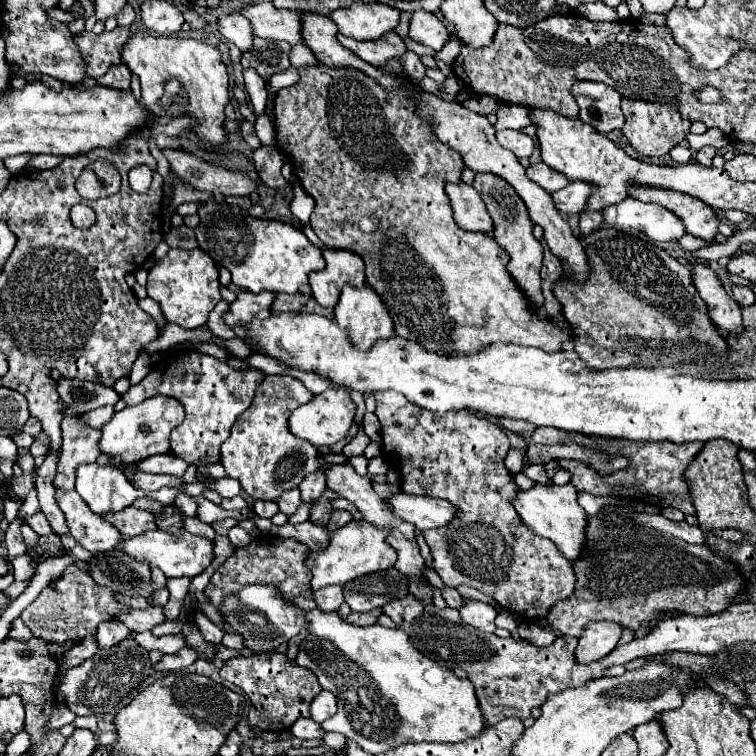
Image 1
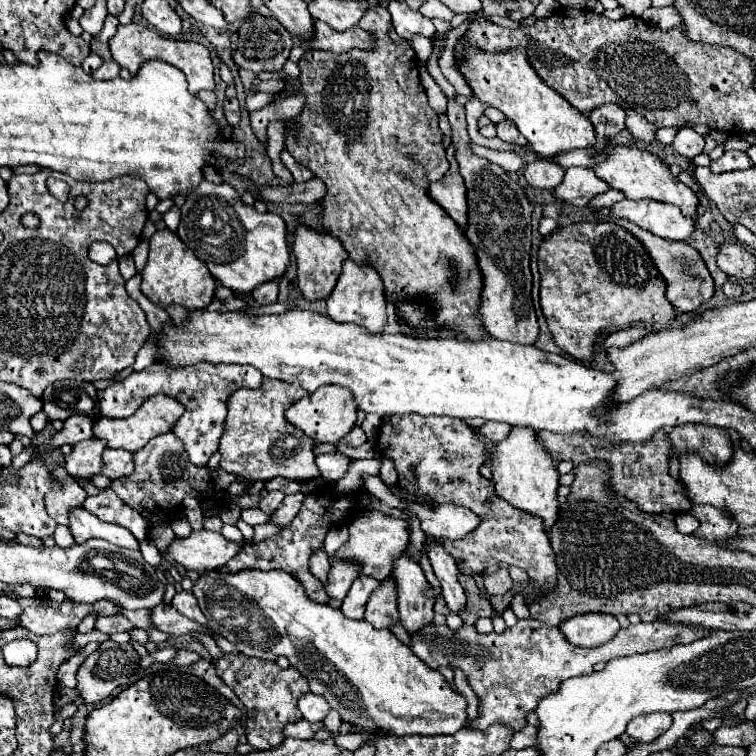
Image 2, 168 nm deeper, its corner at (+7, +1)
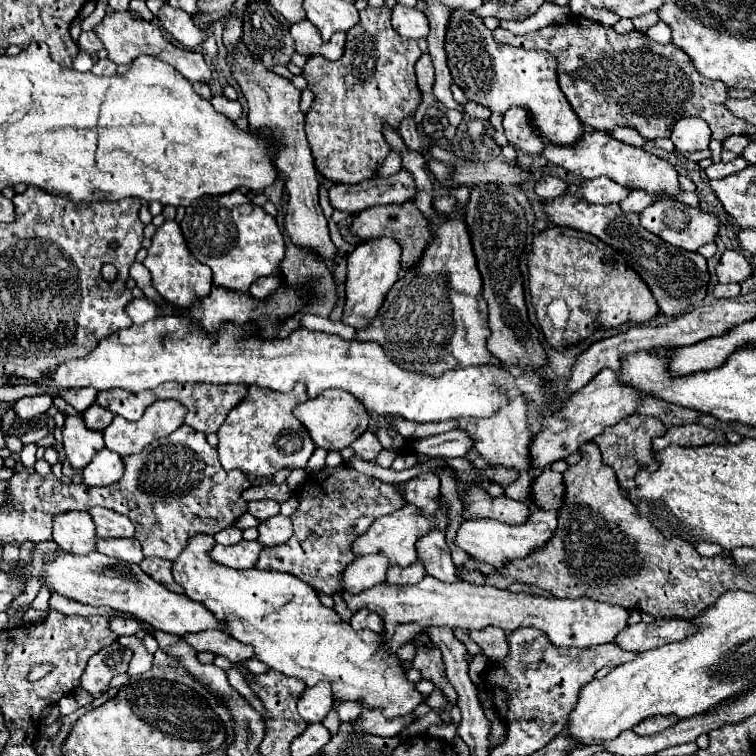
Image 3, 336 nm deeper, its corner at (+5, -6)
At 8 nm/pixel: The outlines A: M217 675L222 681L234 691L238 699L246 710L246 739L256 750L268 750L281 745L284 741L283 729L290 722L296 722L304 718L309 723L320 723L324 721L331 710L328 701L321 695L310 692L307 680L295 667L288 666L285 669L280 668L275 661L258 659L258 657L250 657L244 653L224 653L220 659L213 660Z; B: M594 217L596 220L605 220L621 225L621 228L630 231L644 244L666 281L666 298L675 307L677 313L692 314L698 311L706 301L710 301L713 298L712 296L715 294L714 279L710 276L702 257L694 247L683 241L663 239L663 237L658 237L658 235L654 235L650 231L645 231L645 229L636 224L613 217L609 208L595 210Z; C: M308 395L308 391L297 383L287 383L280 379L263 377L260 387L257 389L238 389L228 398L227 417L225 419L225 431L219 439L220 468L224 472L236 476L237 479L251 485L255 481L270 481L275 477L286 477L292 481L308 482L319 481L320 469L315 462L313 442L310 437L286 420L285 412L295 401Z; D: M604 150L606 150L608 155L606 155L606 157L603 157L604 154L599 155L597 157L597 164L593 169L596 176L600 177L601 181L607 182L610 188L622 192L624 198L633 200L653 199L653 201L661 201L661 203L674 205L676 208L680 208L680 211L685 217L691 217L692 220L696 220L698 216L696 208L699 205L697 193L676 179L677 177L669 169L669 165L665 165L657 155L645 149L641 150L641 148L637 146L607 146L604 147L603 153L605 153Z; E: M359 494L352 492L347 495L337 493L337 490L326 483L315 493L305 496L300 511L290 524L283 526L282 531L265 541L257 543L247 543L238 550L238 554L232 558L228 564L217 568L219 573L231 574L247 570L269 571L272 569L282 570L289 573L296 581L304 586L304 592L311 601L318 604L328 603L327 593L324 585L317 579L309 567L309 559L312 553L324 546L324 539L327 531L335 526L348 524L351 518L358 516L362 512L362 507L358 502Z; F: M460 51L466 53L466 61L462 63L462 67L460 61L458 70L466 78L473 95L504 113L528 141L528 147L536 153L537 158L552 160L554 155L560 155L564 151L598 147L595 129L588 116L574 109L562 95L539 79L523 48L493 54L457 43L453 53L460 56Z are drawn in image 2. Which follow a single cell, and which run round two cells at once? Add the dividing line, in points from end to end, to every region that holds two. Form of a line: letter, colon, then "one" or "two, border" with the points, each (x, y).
A: two, border (309, 692), (306, 692), (297, 700), (297, 709), (301, 717)
B: one
C: one
D: one
E: one
F: one

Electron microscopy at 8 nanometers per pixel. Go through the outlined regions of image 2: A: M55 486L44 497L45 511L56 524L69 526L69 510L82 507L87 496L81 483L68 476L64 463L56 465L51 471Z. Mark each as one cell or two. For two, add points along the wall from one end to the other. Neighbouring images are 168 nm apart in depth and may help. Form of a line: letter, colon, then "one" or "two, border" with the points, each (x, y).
A: one

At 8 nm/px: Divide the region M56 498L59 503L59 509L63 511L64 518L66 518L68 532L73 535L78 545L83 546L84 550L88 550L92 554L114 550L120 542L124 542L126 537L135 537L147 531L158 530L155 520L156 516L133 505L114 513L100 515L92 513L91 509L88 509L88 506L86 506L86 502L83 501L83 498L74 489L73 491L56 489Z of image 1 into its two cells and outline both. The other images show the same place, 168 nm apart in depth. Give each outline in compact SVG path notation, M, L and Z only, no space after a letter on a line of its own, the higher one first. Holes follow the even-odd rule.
M56 489L59 509L63 511L68 532L73 535L78 545L92 554L114 550L124 536L104 515L92 513L78 492Z
M133 505L114 513L106 513L104 517L126 537L135 537L147 531L158 530L156 516Z

